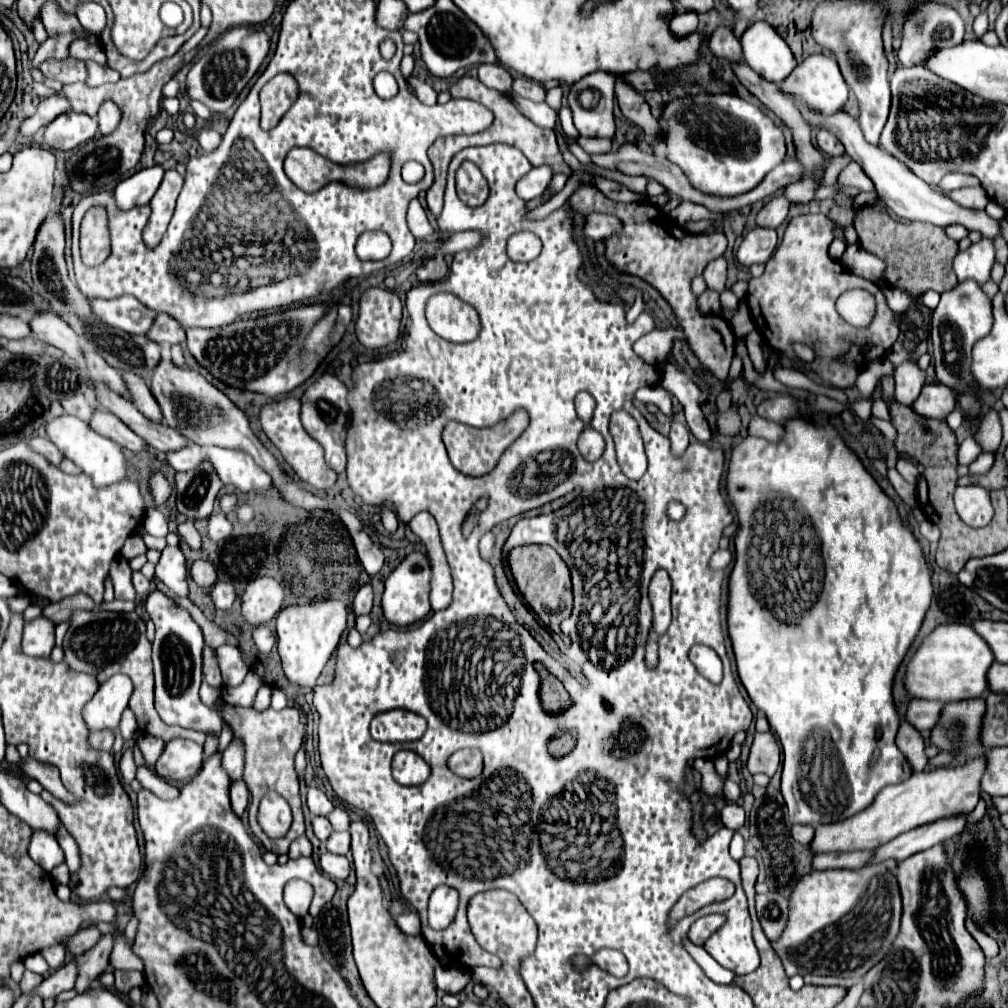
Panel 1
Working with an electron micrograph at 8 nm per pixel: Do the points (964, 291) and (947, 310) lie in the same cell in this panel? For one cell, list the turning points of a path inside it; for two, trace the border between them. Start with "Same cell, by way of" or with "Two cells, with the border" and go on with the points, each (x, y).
Same cell, by way of (953, 298)

